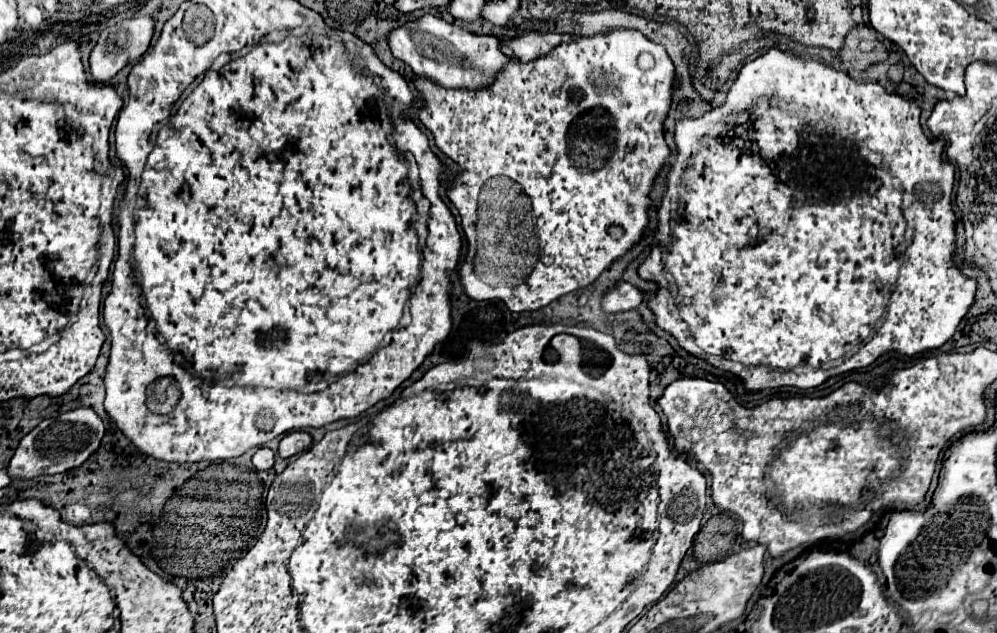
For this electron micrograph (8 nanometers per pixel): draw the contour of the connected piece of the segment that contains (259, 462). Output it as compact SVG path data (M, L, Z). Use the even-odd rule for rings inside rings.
M266 446L258 448L256 454L252 456L252 464L254 464L256 470L270 470L272 464L274 464L274 452Z

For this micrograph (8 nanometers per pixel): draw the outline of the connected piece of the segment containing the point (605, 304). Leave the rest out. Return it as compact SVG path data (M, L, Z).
M618 282L612 290L608 290L602 298L602 310L606 314L622 312L622 310L632 310L638 308L642 302L642 292L634 288L628 282Z

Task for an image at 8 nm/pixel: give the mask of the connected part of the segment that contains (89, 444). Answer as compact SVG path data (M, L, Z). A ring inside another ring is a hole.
M76 408L56 418L42 420L32 432L28 432L20 440L20 446L10 460L8 474L18 480L30 480L40 474L62 474L72 468L78 468L90 458L90 454L100 448L104 434L104 422L92 408Z

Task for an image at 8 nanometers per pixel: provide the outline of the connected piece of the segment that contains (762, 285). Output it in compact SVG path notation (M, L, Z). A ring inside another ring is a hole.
M770 48L770 50L768 50L766 54L762 54L760 58L752 60L752 62L746 62L746 64L742 66L742 70L738 72L734 84L730 86L728 96L726 96L726 100L724 100L722 106L712 108L710 112L706 112L706 114L700 116L700 118L682 118L682 120L676 124L676 128L674 128L674 144L676 144L676 160L672 162L670 172L668 172L668 176L666 176L666 188L668 188L668 190L666 190L666 198L662 200L662 206L658 208L658 226L660 226L660 224L670 224L670 236L672 236L672 240L670 240L670 244L668 244L668 248L666 248L666 256L662 256L662 262L664 262L664 268L672 274L672 282L676 284L678 292L676 292L676 296L674 296L674 286L672 286L672 282L664 280L664 276L662 276L662 262L658 262L658 260L646 260L646 262L642 262L640 268L638 268L638 276L640 276L642 280L652 280L652 282L658 286L656 296L648 302L648 308L654 312L656 326L660 326L660 328L666 330L668 334L672 334L672 336L676 338L678 346L684 348L688 354L692 354L692 356L696 356L696 358L702 358L702 354L700 354L700 348L702 348L702 352L708 354L704 360L706 360L708 364L720 368L720 370L726 370L726 372L732 372L734 376L738 376L738 378L742 380L742 384L744 384L744 390L746 390L748 394L754 394L754 392L766 390L766 388L782 388L782 386L794 386L794 388L806 390L806 388L814 388L814 386L824 384L830 376L844 374L844 372L850 372L850 370L856 370L856 368L866 368L866 366L870 366L876 358L880 358L882 354L888 354L888 352L896 352L896 354L902 354L902 356L914 356L914 354L918 354L918 352L926 352L926 350L938 348L938 346L946 344L946 342L952 338L952 334L956 332L960 320L966 316L966 312L968 312L970 306L974 304L976 278L968 278L968 276L962 274L962 272L956 268L956 264L954 264L954 252L956 252L956 222L958 222L958 218L956 218L956 214L954 214L954 210L952 210L954 166L942 156L942 152L944 152L944 140L928 140L928 138L926 138L926 134L924 134L924 130L922 130L922 126L920 126L920 106L918 106L916 102L908 102L908 100L900 98L898 94L884 90L880 84L860 84L860 82L854 82L846 72L836 72L836 70L832 70L832 68L828 68L828 66L824 66L824 64L818 61L802 60L802 58L796 58L796 56L788 54L788 52L782 52L782 50L778 50L778 48ZM676 198L678 198L678 202L676 202L676 206L674 206L674 218L670 220L670 206L672 206L672 200L676 200ZM672 302L678 306L676 314L674 314L672 310L668 310L668 304L672 304ZM858 344L862 344L860 350L858 350L856 354L848 356L848 358L844 360L844 364L838 366L838 368L832 368L832 370L810 370L810 368L802 368L800 374L794 370L794 368L800 366L800 364L802 364L802 366L812 366L812 368L822 368L826 362L838 360L838 358L850 354L850 350L856 348Z

